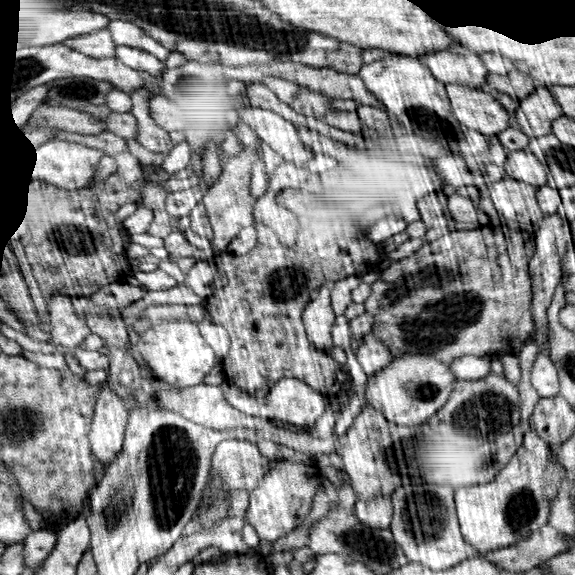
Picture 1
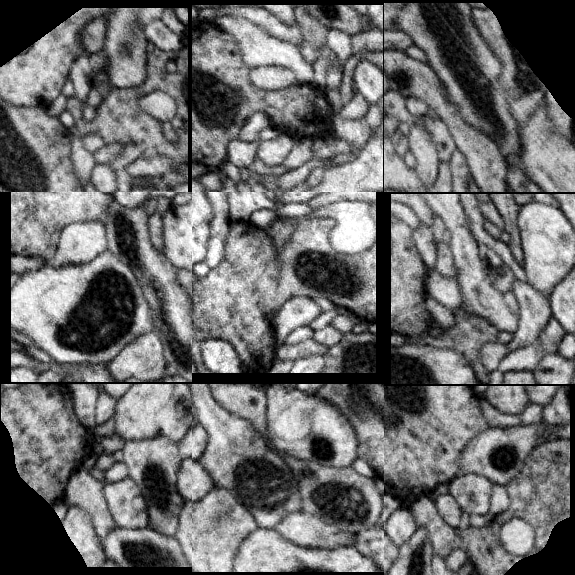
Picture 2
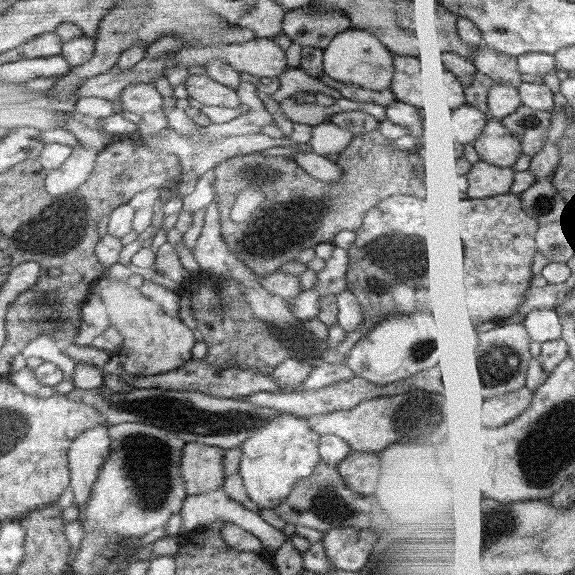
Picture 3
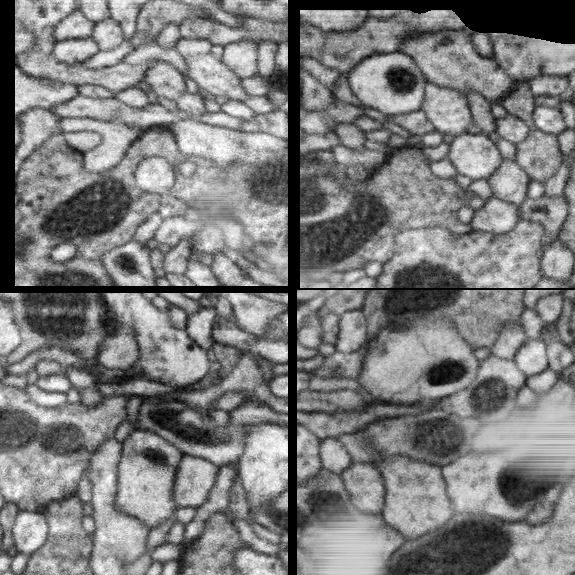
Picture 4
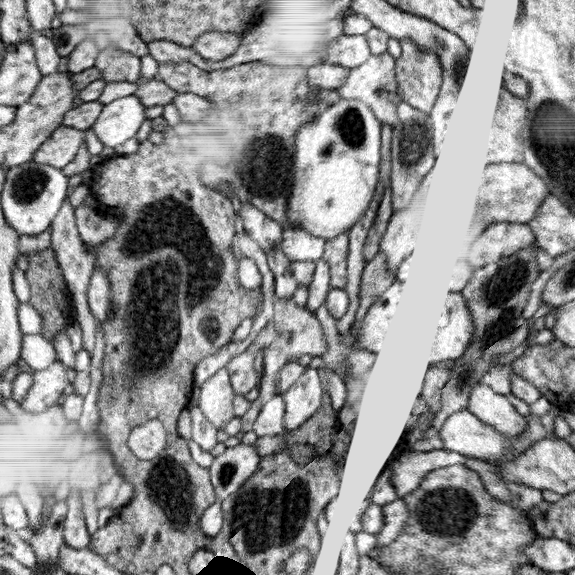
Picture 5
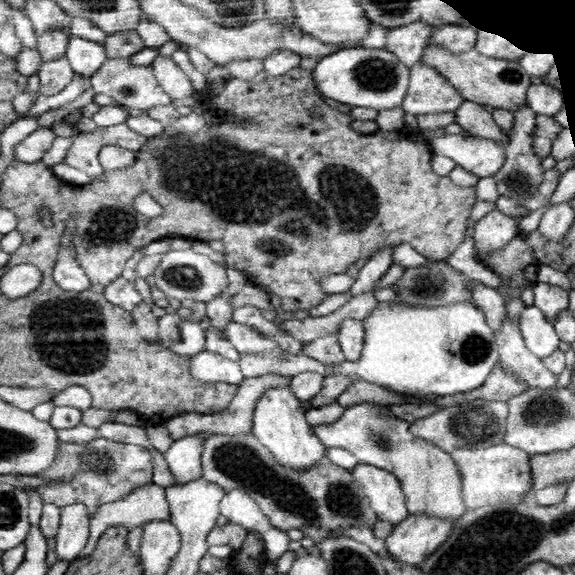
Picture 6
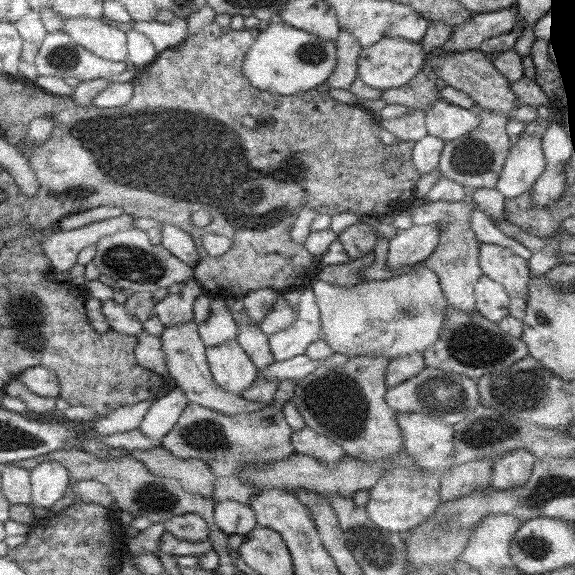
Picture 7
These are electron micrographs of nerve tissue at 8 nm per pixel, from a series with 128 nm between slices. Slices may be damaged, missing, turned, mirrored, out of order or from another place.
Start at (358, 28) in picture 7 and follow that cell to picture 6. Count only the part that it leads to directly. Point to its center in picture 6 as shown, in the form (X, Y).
(458, 39)

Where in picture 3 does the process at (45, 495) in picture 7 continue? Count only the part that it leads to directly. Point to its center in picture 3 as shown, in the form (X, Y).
(10, 549)

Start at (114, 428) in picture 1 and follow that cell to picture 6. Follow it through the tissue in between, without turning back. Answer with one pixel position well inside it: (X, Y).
(161, 541)

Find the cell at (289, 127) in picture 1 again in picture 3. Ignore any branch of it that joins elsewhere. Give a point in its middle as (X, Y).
(202, 88)

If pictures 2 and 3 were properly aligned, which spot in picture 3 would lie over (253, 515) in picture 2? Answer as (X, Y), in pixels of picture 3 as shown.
(428, 444)

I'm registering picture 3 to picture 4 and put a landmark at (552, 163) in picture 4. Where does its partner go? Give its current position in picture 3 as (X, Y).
(543, 134)

